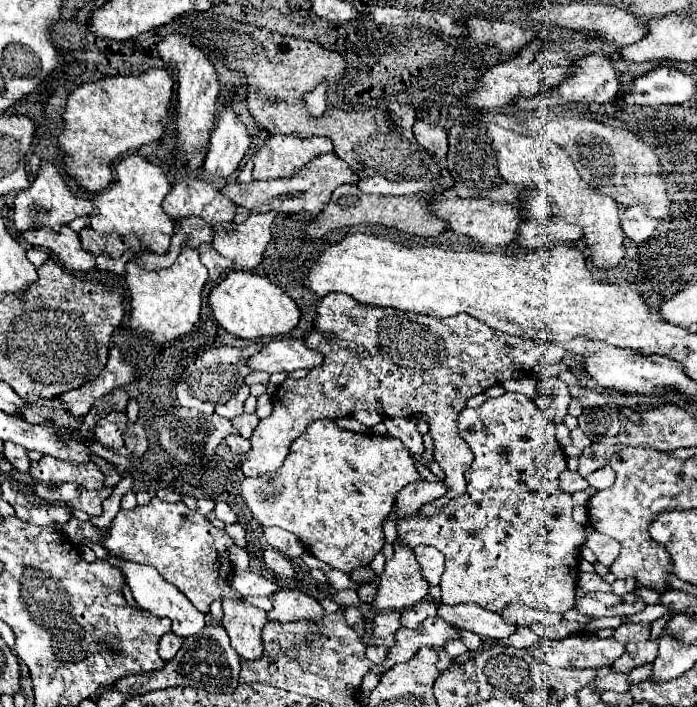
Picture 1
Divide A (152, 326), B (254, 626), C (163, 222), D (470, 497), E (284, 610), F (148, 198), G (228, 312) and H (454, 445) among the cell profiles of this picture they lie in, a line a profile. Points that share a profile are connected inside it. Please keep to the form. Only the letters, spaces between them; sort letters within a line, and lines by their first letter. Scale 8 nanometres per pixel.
A
B
C F
D
E
G
H

